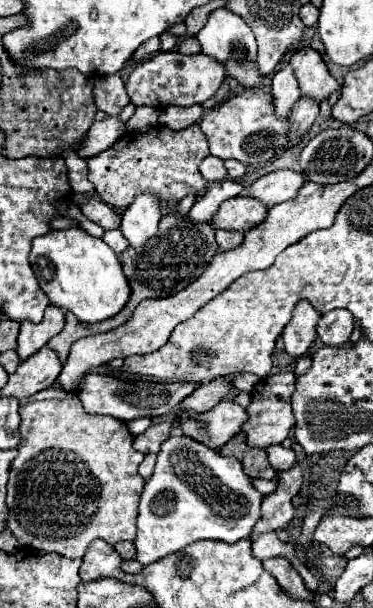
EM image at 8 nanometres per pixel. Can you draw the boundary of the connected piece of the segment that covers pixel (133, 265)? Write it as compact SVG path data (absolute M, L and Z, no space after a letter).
M168 214L162 216L160 226L158 226L158 234L154 238L150 238L142 248L132 248L128 246L122 254L120 254L120 262L124 268L124 274L130 282L130 300L126 304L126 308L122 308L122 312L118 312L118 316L112 316L110 320L102 320L98 324L82 324L72 312L66 312L66 326L60 334L56 334L48 346L54 348L60 356L62 362L66 362L70 346L84 338L84 336L94 336L94 334L102 334L106 330L112 330L120 324L124 324L126 320L130 320L134 308L146 300L146 298L168 298L176 292L182 292L190 282L198 280L202 276L202 272L206 270L206 266L212 262L214 254L218 252L218 244L214 238L214 228L212 224L200 224L190 220L190 216L180 216L180 214Z

